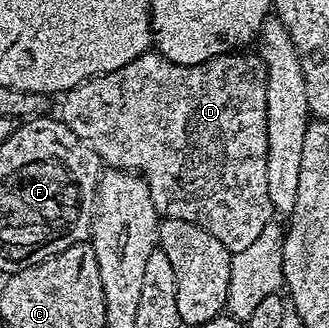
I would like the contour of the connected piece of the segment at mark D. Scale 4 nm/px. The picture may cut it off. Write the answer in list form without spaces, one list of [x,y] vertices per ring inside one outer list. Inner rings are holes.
[[[151,49],[145,55],[136,57],[136,61],[128,61],[120,69],[112,73],[97,75],[86,79],[80,85],[65,92],[61,96],[62,112],[60,118],[76,137],[80,137],[93,149],[99,160],[107,168],[121,169],[134,172],[145,179],[148,189],[152,193],[154,208],[158,210],[159,216],[167,219],[179,219],[180,221],[192,221],[192,225],[200,225],[200,229],[208,229],[224,249],[231,253],[240,249],[248,249],[264,225],[268,225],[275,218],[276,212],[272,201],[268,201],[268,101],[266,100],[266,66],[254,53],[231,53],[229,55],[217,55],[200,65],[176,65],[159,55],[157,50]]]

